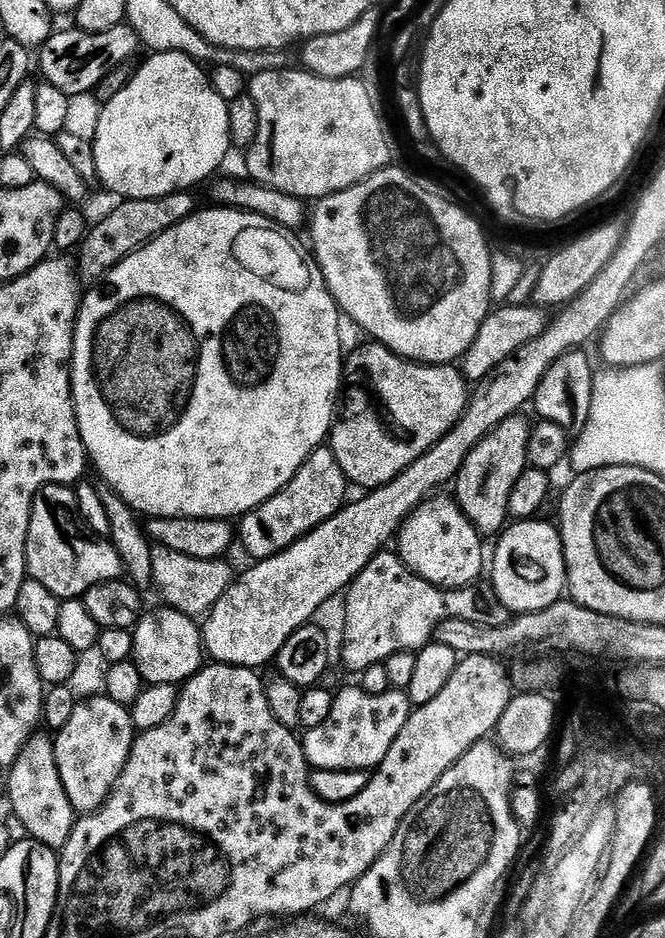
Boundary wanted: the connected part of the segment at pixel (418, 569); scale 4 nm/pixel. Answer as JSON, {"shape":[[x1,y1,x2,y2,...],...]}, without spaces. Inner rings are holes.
{"shape":[[435,500,421,504,404,521,398,533,398,555,413,574,436,588,475,585,476,579,483,577,482,550,486,546,485,541,455,503]]}

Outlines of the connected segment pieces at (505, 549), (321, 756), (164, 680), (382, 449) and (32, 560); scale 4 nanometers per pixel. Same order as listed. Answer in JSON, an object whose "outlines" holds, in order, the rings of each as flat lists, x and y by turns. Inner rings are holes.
{"outlines":[[[541,518,517,520,509,523,495,541,493,572,490,577,495,599,508,609,509,613,537,612,561,599,566,592,568,575,564,569,564,547,561,546,560,533,555,523,547,524]],[[359,686,344,688,334,695,334,706,330,706,330,714,322,726,307,729,302,736,304,757,313,769,325,768,326,770,375,770,390,754,390,746,394,746,394,738,402,734,402,726,406,726,408,717,414,708,409,703,408,693,404,690,389,690,382,694,366,694]],[[167,606,145,611,132,632,132,663,138,666,145,685,183,685,202,667,202,628,193,617]],[[364,342,361,348,347,353,342,377,342,399,338,415,333,419,330,447,342,474,349,485,356,484,360,490,380,488,402,474,426,450,437,444,448,431,460,421,460,415,468,407,470,388,461,371,454,366,442,364,417,364,396,355,383,344]],[[47,484,40,489,32,499,30,530,26,538,27,575,42,582,50,594,61,600,82,598,86,590,107,580,119,580,122,576,120,555,116,553,116,547,107,539,89,535,74,515,73,509,72,512,68,509,68,504,76,504,76,493,71,487]]]}

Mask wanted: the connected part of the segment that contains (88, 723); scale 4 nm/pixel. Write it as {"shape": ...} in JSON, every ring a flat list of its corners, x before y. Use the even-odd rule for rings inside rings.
{"shape":[[97,694,93,700,81,699,77,703,74,714,70,714,70,722,66,722,66,726,59,728,54,736,58,774,62,778,66,798,70,798,73,809,77,813,94,812,104,803,104,799,108,797,114,782,122,774,122,770,130,758,132,742,137,735,136,729,132,727,131,711,125,705,111,700,109,696]]}

